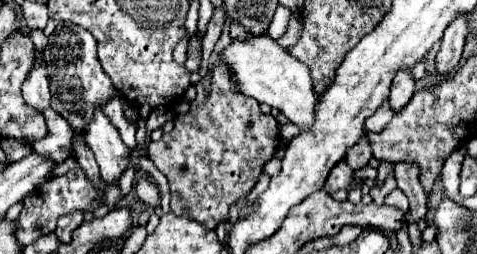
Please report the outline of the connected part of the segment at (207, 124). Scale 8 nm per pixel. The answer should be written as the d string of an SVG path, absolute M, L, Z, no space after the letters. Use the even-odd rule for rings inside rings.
M217 64L213 74L199 80L195 88L197 96L189 114L175 116L173 130L163 134L159 142L149 144L149 158L169 180L171 212L177 216L187 212L191 220L215 230L221 222L227 222L229 208L247 198L263 166L279 148L281 138L277 120L265 116L259 110L259 102L231 88L231 78L223 64Z

